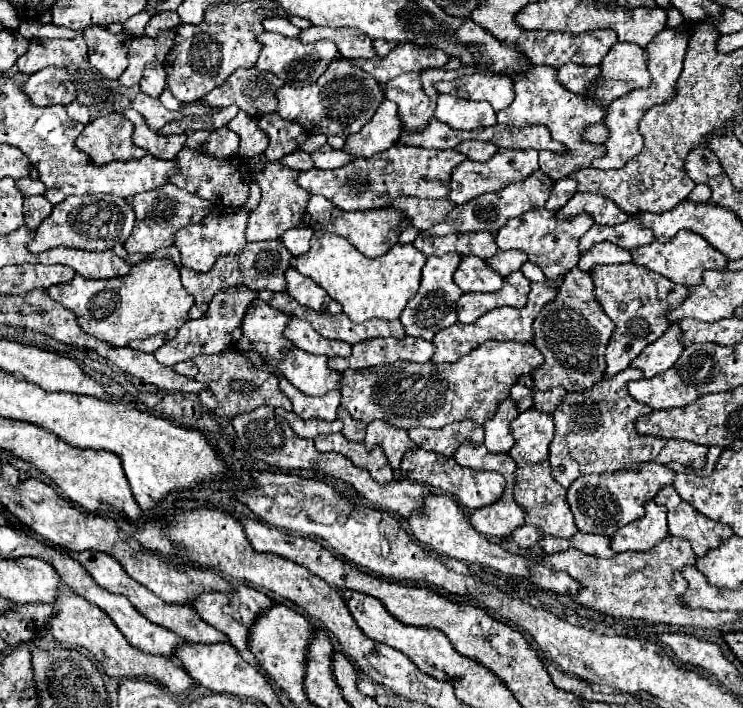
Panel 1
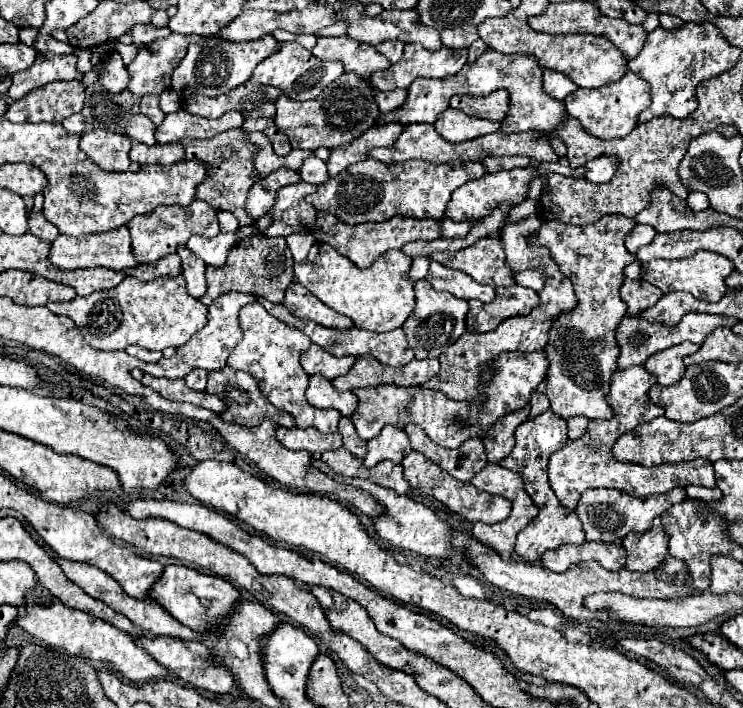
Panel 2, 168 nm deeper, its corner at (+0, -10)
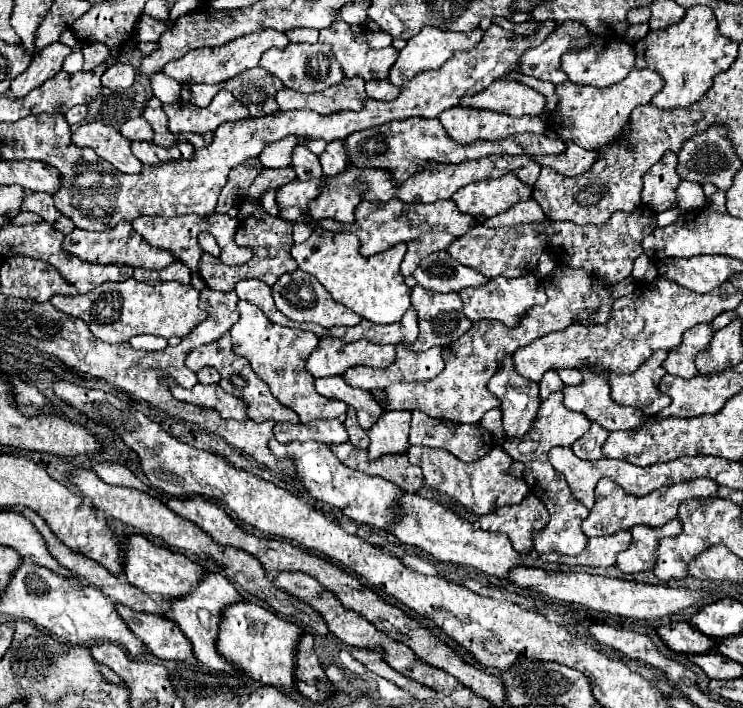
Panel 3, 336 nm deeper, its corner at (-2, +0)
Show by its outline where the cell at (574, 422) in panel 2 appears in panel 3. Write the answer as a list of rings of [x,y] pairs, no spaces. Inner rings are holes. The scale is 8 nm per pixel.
[[[592,422],[590,430],[578,438],[578,442],[572,444],[574,454],[578,454],[578,458],[586,458],[586,460],[598,460],[604,458],[602,454],[602,446],[608,438],[608,430],[602,430],[602,426],[598,426],[598,422]]]

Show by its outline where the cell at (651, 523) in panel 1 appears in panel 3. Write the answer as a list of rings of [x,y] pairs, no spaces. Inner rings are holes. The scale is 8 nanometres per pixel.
[[[674,518],[658,528],[640,524],[630,528],[630,532],[632,532],[632,544],[618,554],[616,566],[626,574],[636,574],[636,572],[646,572],[654,566],[658,542],[666,536],[678,536],[678,532],[682,532],[682,524],[680,520]]]

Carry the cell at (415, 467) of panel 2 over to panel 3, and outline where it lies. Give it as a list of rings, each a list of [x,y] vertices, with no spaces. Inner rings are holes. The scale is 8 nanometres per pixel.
[[[410,446],[406,456],[412,464],[422,468],[424,480],[430,488],[448,494],[452,500],[460,502],[462,506],[466,506],[470,512],[474,512],[478,516],[490,514],[502,506],[520,504],[528,494],[528,484],[524,480],[506,476],[506,470],[510,468],[512,458],[500,446],[494,446],[486,456],[482,456],[476,462],[470,462],[470,464],[460,462],[456,456],[452,456],[446,450],[426,448],[426,446]]]

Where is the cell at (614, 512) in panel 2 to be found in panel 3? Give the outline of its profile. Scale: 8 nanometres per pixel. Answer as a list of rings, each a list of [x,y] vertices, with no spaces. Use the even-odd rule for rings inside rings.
[[[600,478],[596,484],[596,504],[590,510],[590,516],[586,518],[586,522],[582,524],[582,530],[586,530],[586,534],[590,536],[606,536],[606,534],[616,534],[620,530],[630,530],[636,524],[646,524],[656,528],[676,518],[680,502],[688,498],[716,496],[716,490],[718,490],[716,482],[710,482],[706,478],[694,478],[690,482],[680,482],[678,486],[664,486],[662,490],[654,490],[654,494],[636,498],[626,494],[612,478]]]

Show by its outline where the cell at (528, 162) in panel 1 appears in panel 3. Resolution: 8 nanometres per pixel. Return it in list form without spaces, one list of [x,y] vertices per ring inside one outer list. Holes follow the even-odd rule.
[[[504,174],[502,178],[484,178],[482,182],[468,184],[458,190],[452,200],[464,214],[480,214],[492,218],[530,196],[530,186],[526,186],[514,174]]]

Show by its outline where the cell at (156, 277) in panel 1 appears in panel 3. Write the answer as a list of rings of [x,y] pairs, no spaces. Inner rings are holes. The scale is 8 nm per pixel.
[[[128,278],[122,282],[104,282],[88,294],[52,296],[50,302],[64,314],[84,320],[96,338],[110,344],[128,342],[136,334],[184,338],[186,334],[190,334],[190,330],[194,330],[194,326],[204,322],[208,316],[198,306],[200,292],[194,290],[190,284],[180,282],[138,282],[134,278]]]

